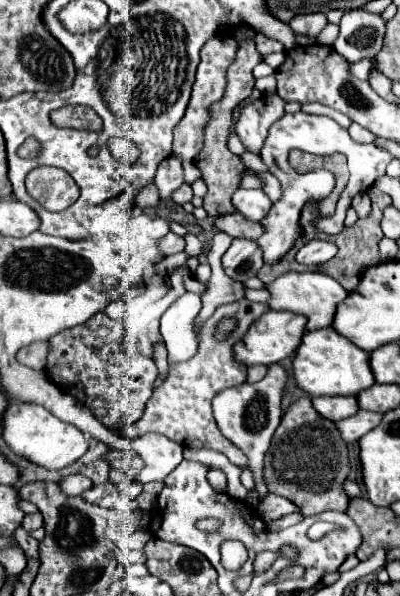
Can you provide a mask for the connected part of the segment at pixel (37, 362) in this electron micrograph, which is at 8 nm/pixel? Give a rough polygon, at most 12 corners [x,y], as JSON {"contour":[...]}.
{"contour":[[45,341],[17,351],[17,361],[31,369],[43,369],[47,357]]}

